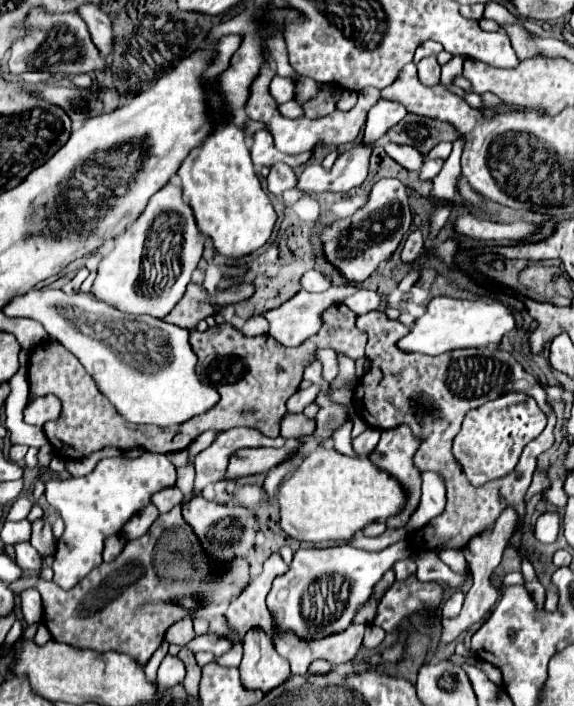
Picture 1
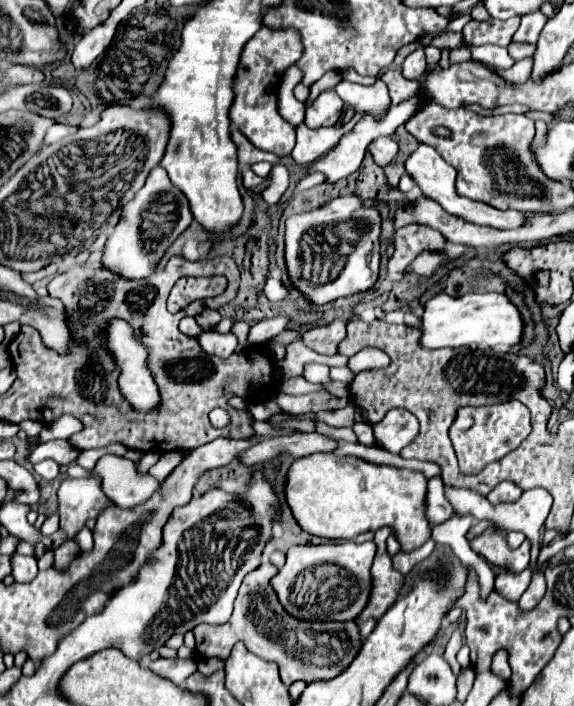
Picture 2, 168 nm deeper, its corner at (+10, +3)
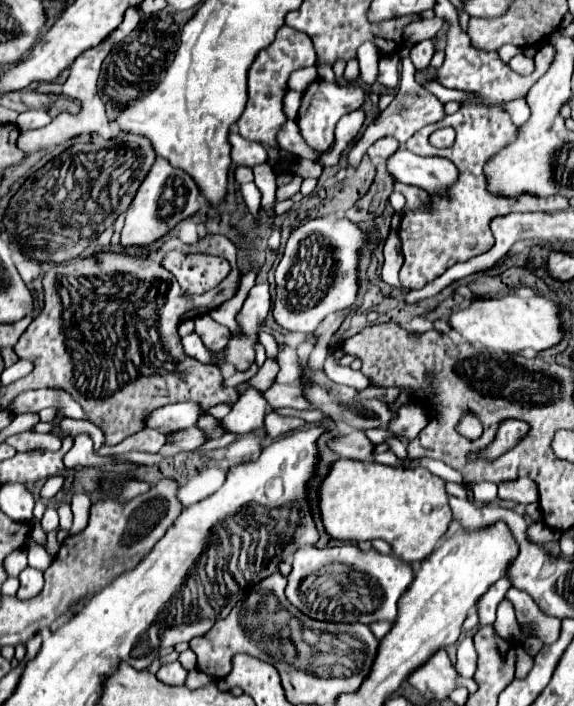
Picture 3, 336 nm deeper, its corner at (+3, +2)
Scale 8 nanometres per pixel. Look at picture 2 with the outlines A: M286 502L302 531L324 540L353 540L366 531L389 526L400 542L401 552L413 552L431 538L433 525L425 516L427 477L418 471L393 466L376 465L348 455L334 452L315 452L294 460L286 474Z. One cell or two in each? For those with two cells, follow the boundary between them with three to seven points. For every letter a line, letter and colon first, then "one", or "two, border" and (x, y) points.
A: one

